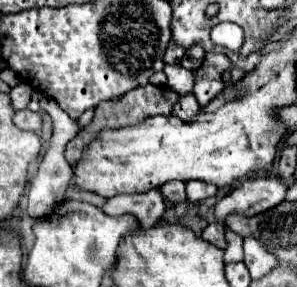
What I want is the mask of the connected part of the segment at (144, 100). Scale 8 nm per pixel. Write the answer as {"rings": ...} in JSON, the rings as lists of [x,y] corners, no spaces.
{"rings":[[[144,85],[144,87],[136,87],[134,91],[130,91],[128,95],[124,95],[118,103],[100,103],[96,107],[96,113],[94,113],[94,119],[88,127],[84,127],[66,147],[66,161],[70,165],[74,165],[80,157],[82,157],[82,151],[84,147],[106,127],[126,127],[126,125],[132,125],[132,123],[138,123],[142,119],[148,119],[148,117],[154,117],[154,115],[170,115],[174,103],[178,101],[178,93],[174,93],[168,85]]]}

